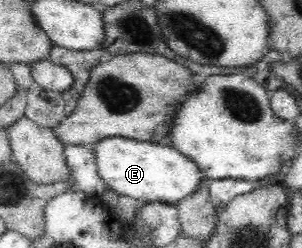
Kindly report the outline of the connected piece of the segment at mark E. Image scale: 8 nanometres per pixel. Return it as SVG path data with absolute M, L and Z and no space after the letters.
M103 137L97 144L91 147L97 165L99 178L119 196L125 196L137 200L140 204L151 204L160 202L161 204L175 204L193 194L205 179L196 163L190 161L185 154L173 146L154 144L149 141L137 141L124 137Z

